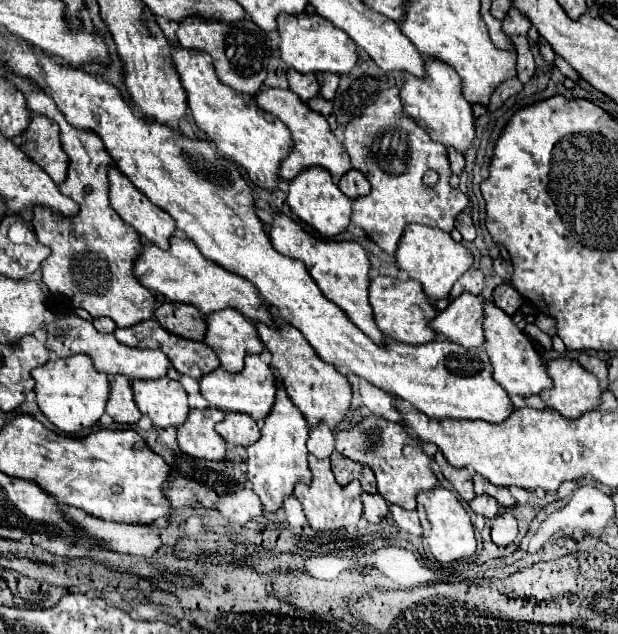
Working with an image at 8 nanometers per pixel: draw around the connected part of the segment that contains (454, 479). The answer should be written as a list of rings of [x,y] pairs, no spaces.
[[[441,452],[435,454],[435,462],[441,466],[443,476],[453,484],[453,488],[457,490],[457,494],[459,494],[465,502],[469,502],[469,500],[475,498],[475,492],[473,492],[473,480],[471,480],[469,470],[465,470],[465,468],[463,468],[463,470],[457,470],[457,468],[453,468],[453,466],[443,458]]]

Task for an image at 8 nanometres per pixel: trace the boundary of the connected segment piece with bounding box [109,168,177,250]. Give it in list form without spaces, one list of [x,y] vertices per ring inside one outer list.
[[[117,168],[109,170],[109,182],[109,198],[121,220],[135,228],[147,242],[159,246],[161,250],[169,250],[169,238],[177,228],[175,220],[159,206],[151,204],[149,198],[139,192],[125,174],[117,172]]]

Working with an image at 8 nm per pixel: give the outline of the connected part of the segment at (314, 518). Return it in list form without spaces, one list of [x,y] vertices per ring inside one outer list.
[[[309,456],[309,468],[313,472],[313,482],[309,488],[303,484],[297,484],[295,496],[303,506],[303,512],[311,524],[313,530],[317,532],[327,532],[327,530],[343,530],[349,526],[355,526],[363,514],[363,504],[361,504],[361,484],[353,480],[347,486],[339,486],[333,472],[331,472],[331,462],[329,458],[315,458]]]

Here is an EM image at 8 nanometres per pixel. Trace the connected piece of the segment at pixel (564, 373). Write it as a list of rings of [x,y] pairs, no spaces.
[[[557,358],[547,364],[547,372],[555,382],[553,390],[545,390],[541,398],[565,418],[581,418],[585,412],[597,410],[601,404],[601,384],[597,376],[581,368],[577,360]]]

